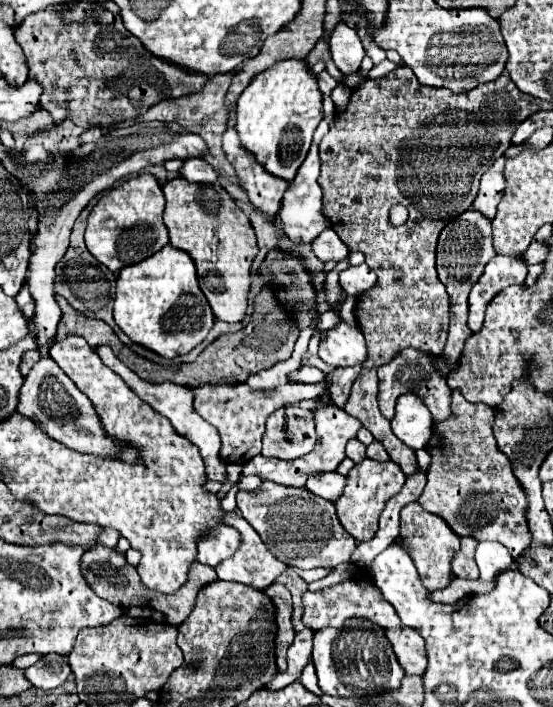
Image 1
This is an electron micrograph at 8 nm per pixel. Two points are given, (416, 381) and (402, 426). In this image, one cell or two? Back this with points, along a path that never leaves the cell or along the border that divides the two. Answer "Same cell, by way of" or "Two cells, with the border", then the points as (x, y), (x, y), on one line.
Two cells, with the border (390, 422), (393, 420), (393, 417), (396, 417), (396, 406), (398, 405), (399, 397), (410, 392), (419, 397), (427, 406), (433, 421)

